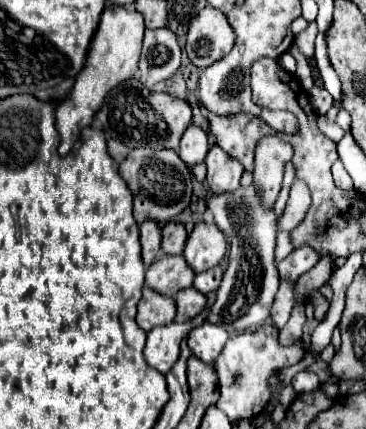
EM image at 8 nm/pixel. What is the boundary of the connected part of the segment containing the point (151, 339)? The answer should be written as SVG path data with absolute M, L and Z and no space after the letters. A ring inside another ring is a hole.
M210 291L208 303L206 303L204 311L202 311L202 315L198 315L198 317L186 321L186 323L170 323L170 325L154 327L148 333L146 347L144 347L144 357L146 357L148 365L152 365L154 369L158 369L160 373L170 371L174 367L174 363L178 361L178 357L180 357L180 343L182 343L182 339L196 325L204 323L210 305L214 305L214 299L216 299L216 291Z

